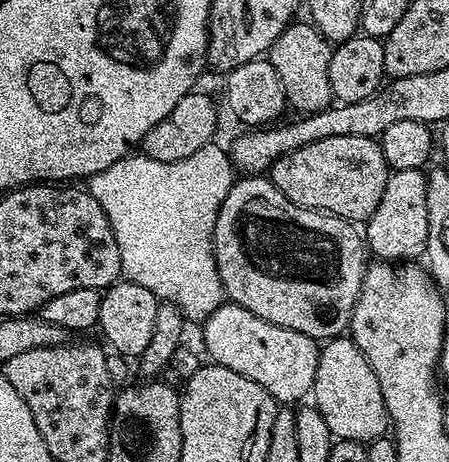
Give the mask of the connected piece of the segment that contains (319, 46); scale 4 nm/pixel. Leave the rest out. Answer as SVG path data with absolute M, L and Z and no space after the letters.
M294 21L279 33L279 37L269 46L267 60L274 66L282 83L286 104L294 107L297 113L321 111L334 102L331 89L329 66L333 56L333 47L313 26L312 22Z

